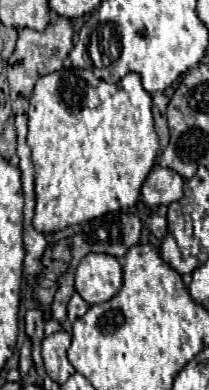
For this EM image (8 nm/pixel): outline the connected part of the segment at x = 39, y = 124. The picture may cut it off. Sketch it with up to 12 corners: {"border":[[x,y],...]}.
{"border":[[140,74],[42,76],[34,228],[134,206],[160,148]]}

